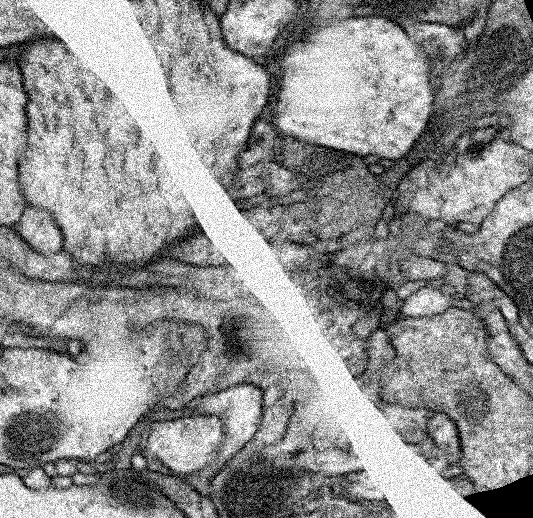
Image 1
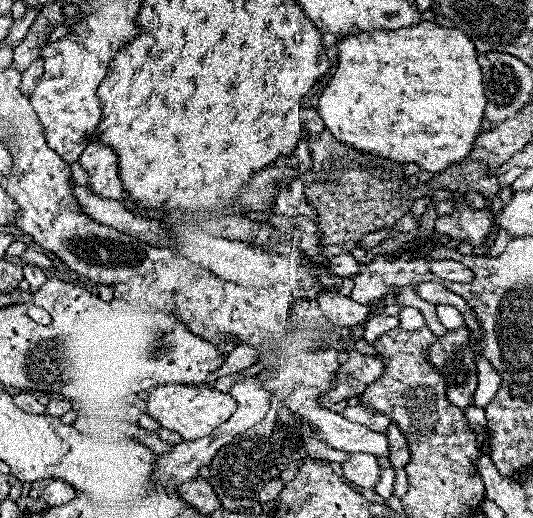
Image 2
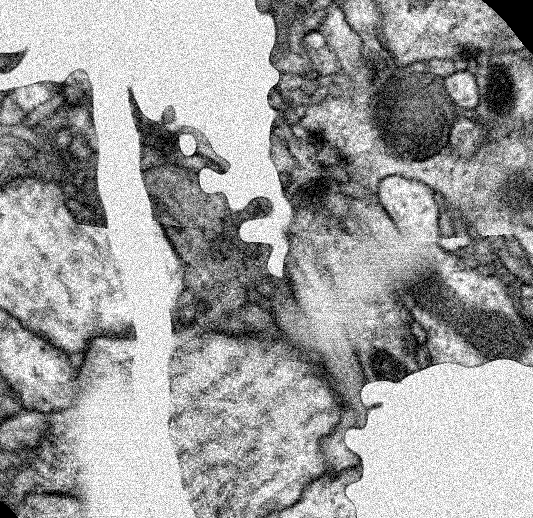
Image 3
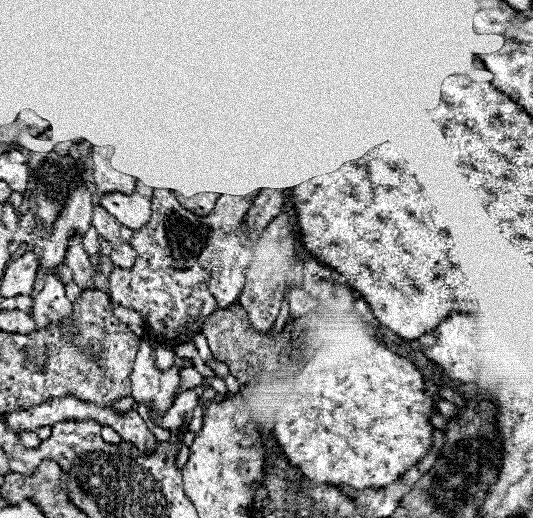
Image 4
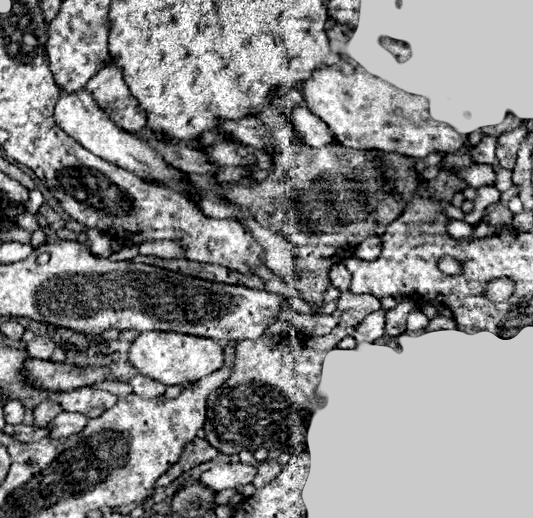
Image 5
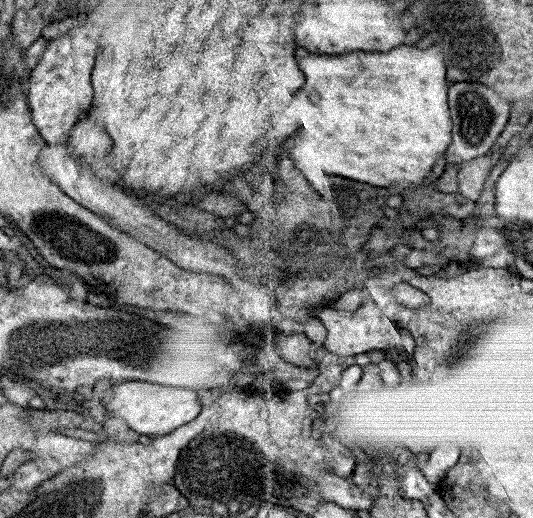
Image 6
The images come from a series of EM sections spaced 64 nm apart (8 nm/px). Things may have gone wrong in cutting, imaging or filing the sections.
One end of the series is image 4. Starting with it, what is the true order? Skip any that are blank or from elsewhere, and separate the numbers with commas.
4, 1, 2, 3, 6, 5

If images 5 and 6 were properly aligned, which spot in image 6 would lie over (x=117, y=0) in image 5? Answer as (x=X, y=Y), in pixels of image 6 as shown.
(x=102, y=48)

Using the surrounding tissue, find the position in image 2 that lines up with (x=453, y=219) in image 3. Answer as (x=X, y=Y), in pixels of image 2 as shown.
(x=147, y=438)

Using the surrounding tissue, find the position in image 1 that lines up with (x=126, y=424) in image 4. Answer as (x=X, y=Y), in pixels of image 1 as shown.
(x=487, y=297)

